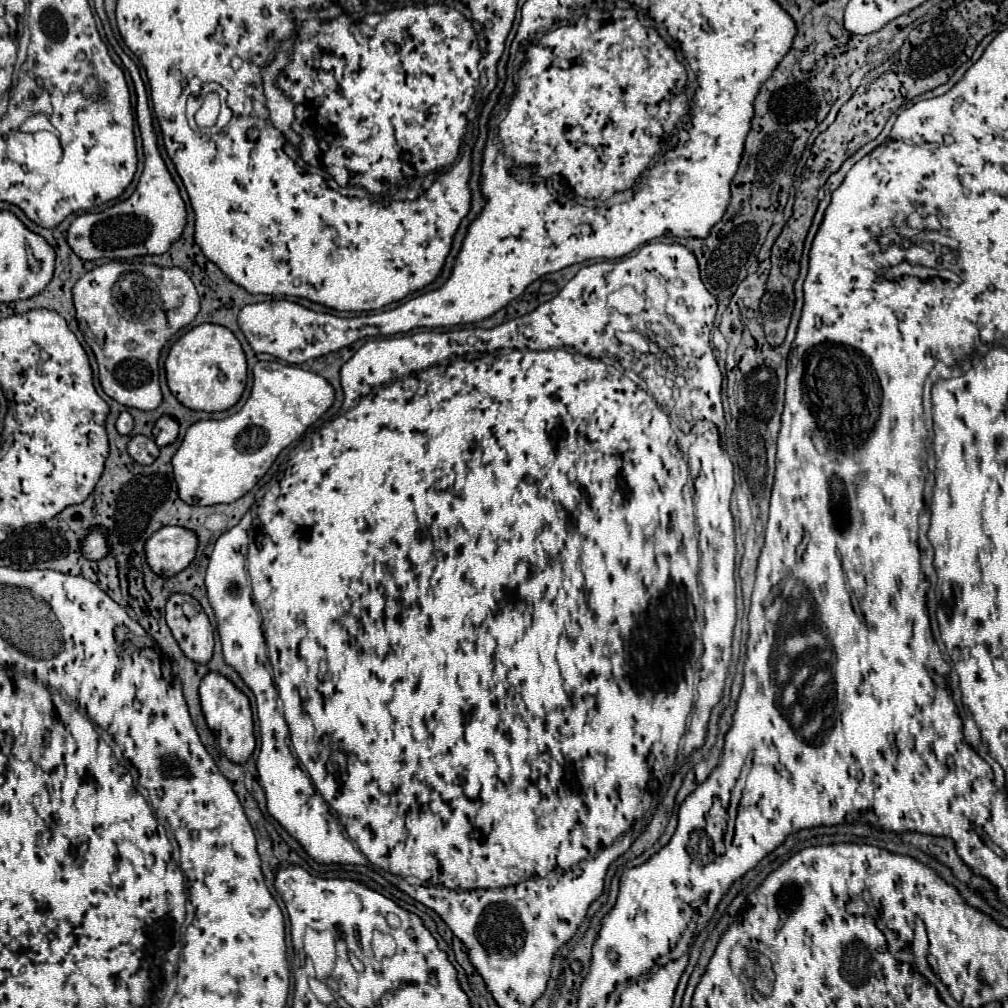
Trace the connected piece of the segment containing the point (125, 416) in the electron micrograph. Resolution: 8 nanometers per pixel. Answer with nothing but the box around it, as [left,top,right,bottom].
[117,411,133,435]

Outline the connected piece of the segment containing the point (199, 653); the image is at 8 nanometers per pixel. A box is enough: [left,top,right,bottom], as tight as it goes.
[167,593,213,663]

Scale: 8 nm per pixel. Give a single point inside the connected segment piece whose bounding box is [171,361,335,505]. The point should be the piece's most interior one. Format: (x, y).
(219, 461)

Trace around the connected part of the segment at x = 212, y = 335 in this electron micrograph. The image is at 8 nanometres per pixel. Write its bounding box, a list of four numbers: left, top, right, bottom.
[165,323,247,413]

